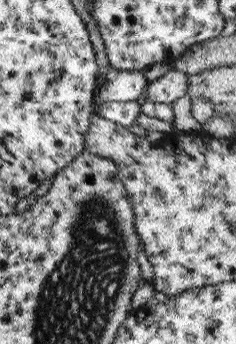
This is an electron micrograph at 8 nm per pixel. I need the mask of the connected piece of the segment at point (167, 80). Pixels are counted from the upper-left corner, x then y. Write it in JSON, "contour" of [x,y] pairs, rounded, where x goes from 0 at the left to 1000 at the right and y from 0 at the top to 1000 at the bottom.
{"contour":[[[716,195],[695,218],[614,247],[597,291],[729,302],[780,279],[788,233],[788,218]]]}

